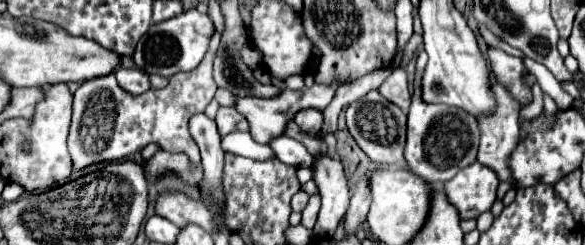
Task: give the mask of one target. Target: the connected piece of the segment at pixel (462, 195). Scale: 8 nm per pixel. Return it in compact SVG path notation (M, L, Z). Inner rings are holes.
M473 162L471 166L459 170L459 174L443 184L449 202L459 210L463 220L479 218L483 212L491 210L497 200L497 174Z

